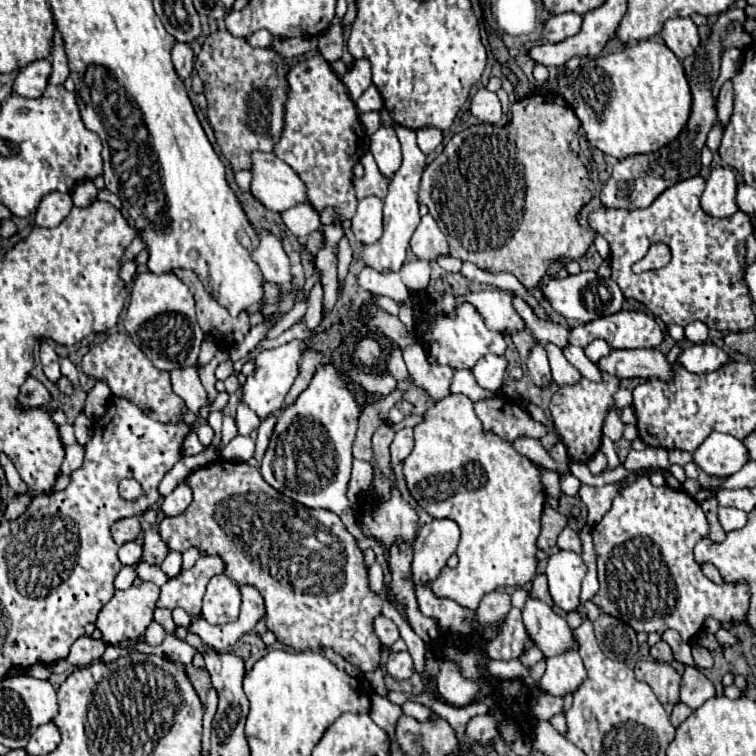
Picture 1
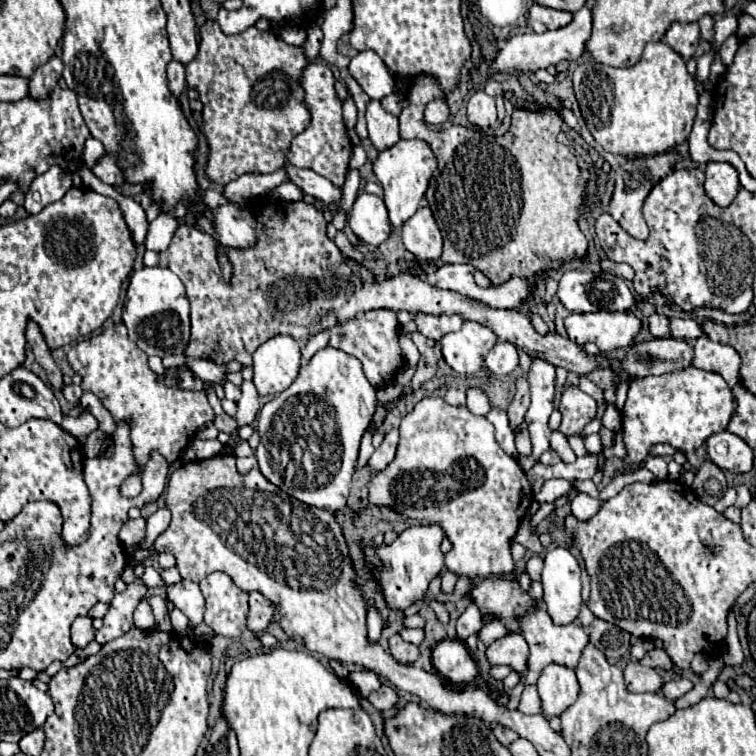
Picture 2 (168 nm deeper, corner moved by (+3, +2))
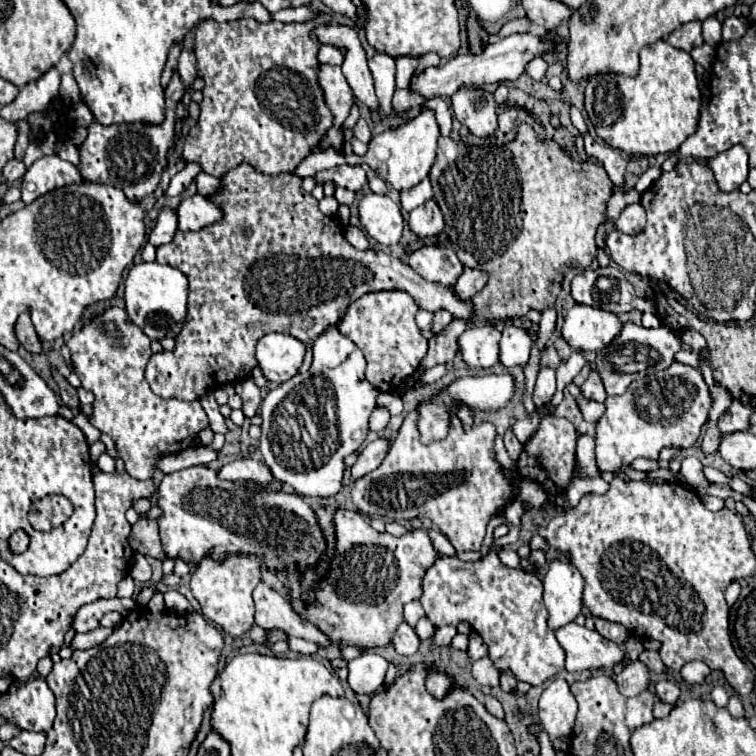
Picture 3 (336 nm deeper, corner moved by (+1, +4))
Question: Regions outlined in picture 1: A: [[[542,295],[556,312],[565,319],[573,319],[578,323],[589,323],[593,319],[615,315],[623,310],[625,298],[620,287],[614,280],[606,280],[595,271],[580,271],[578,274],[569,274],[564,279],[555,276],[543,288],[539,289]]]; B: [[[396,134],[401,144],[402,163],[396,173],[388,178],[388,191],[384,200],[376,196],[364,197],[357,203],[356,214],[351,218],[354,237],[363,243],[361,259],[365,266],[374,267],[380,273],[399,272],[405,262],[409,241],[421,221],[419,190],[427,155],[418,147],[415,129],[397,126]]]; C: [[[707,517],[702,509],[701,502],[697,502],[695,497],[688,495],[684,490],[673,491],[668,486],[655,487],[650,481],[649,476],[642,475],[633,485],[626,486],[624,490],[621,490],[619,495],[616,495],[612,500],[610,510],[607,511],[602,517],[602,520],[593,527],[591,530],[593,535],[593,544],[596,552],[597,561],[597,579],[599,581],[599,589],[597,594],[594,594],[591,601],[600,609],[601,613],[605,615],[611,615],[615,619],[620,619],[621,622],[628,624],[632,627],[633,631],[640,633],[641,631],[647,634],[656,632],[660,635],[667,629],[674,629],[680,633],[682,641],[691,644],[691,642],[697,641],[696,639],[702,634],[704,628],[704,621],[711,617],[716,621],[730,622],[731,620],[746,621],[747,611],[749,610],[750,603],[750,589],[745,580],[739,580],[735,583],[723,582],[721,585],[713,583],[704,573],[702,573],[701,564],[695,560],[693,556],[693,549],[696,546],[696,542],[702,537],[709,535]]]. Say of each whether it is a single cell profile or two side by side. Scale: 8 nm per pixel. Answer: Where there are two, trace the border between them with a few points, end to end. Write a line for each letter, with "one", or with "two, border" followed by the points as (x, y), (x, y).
A: one
B: two, border (383, 200), (382, 234), (375, 243), (363, 246)
C: one

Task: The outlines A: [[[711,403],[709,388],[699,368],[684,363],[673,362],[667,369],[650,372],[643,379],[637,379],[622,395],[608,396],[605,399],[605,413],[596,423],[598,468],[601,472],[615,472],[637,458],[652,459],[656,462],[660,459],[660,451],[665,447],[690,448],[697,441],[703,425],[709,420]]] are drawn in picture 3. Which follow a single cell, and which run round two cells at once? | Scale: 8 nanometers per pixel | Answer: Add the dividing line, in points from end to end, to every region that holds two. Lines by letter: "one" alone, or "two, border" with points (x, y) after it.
A: one

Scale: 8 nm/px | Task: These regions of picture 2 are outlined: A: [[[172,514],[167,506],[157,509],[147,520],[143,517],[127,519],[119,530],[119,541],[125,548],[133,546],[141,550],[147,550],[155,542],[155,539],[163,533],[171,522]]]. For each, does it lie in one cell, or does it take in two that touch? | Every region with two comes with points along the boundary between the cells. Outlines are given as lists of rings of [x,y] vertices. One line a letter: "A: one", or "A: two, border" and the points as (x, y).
A: two, border (146, 520), (144, 537), (136, 547)

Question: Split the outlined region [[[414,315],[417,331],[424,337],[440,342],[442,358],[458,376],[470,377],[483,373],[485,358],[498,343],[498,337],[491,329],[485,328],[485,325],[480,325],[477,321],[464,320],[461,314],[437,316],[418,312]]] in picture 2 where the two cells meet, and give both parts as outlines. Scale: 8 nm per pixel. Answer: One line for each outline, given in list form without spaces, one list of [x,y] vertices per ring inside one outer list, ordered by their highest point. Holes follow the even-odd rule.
[[[414,313],[414,322],[417,325],[417,331],[424,337],[440,342],[441,337],[447,333],[456,332],[461,329],[464,318],[461,314],[454,315],[431,315],[428,313]]]
[[[464,320],[461,329],[441,337],[442,358],[460,377],[479,375],[489,351],[498,343],[498,337],[477,321]]]

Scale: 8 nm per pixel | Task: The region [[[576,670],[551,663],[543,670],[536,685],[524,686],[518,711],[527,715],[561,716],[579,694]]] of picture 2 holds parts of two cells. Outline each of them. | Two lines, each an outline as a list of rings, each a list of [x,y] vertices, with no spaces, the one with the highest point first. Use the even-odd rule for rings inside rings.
[[[551,663],[541,670],[536,687],[542,714],[548,719],[561,716],[576,701],[580,688],[576,670],[557,663]]]
[[[536,685],[524,686],[520,702],[518,703],[518,711],[527,715],[541,715],[542,704],[537,692]]]

